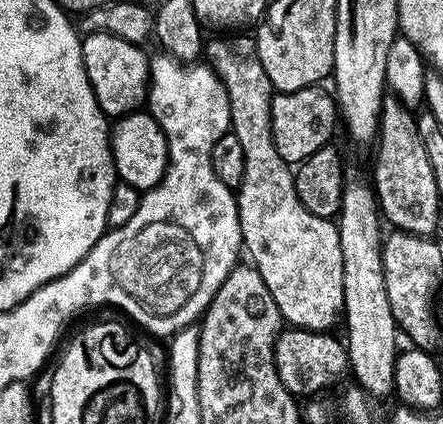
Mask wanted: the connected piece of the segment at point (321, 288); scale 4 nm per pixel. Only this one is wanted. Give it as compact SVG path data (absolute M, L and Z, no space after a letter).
M233 34L214 35L217 37L210 44L208 41L204 45L203 56L209 67L213 69L214 74L223 82L223 86L227 90L229 109L231 110L229 127L235 134L235 138L239 138L239 143L243 146L243 182L235 189L239 226L241 227L241 243L247 256L249 252L250 258L248 257L248 259L251 261L252 267L257 268L263 278L263 282L267 282L267 290L271 290L271 298L275 298L275 306L279 306L282 321L286 325L295 328L306 328L308 332L329 332L333 330L336 324L338 327L339 321L342 319L345 311L345 299L343 298L343 250L339 250L339 230L332 219L320 216L319 214L311 214L311 210L307 210L307 206L303 206L303 202L299 202L299 194L295 190L295 182L293 181L295 175L294 169L282 158L279 150L275 150L275 138L271 134L271 102L275 95L275 89L273 83L267 78L267 70L263 70L263 62L259 62L256 39L252 35L229 35Z

